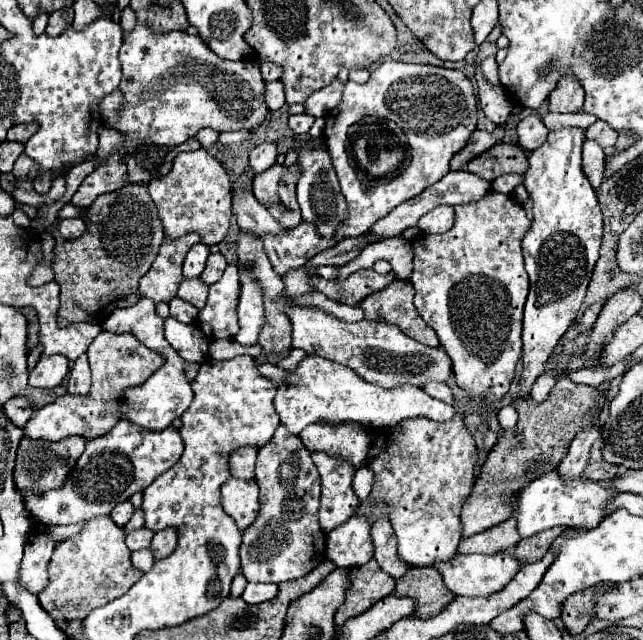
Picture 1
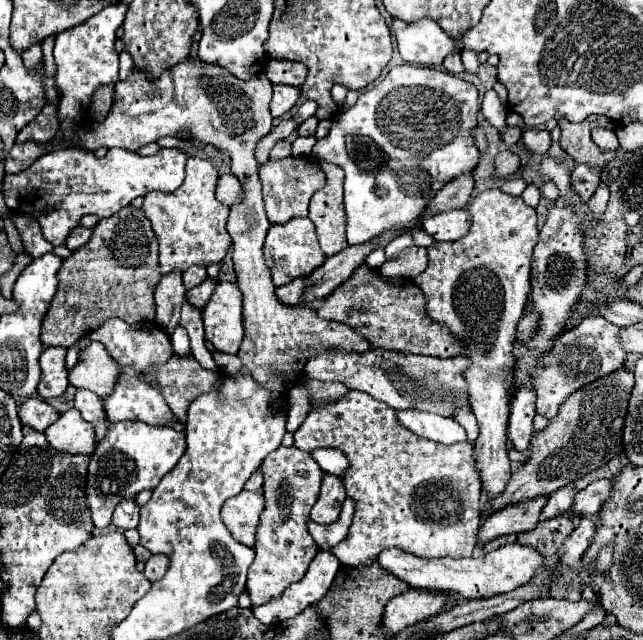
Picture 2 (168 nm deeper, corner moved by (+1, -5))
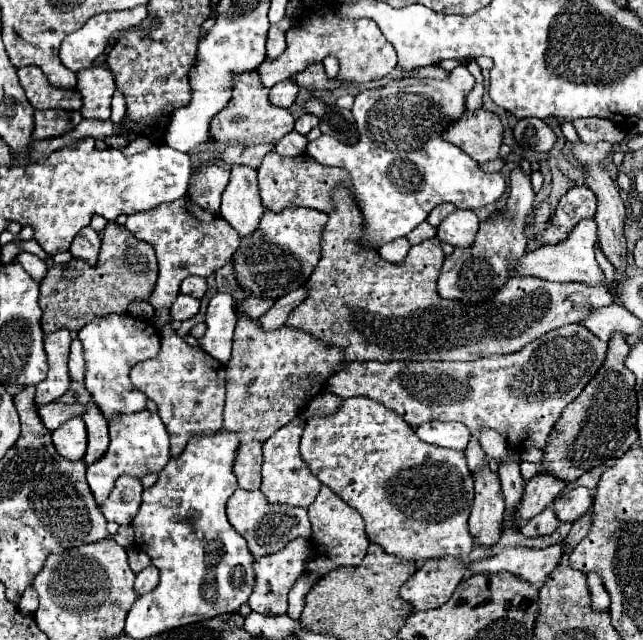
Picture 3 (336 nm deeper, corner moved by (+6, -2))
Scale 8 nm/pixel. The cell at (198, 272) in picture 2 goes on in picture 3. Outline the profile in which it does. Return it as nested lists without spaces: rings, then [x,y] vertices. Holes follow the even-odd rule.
[[[188,276],[184,282],[182,282],[182,288],[180,292],[182,294],[188,294],[188,296],[196,296],[196,298],[202,298],[206,294],[206,280],[200,278],[200,276]]]

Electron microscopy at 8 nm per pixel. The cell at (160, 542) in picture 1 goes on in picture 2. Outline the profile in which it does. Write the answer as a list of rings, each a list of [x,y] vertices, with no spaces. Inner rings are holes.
[[[157,553],[157,555],[151,555],[151,559],[145,563],[145,571],[143,573],[153,583],[153,581],[161,579],[161,575],[165,575],[167,565],[169,565],[169,557],[165,553]]]

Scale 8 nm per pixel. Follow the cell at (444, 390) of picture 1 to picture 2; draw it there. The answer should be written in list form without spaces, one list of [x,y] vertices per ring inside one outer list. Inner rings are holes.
[[[455,407],[455,411],[453,411],[453,419],[467,431],[469,441],[475,441],[475,439],[477,439],[477,435],[479,435],[477,419],[475,419],[475,415],[473,415],[469,409],[459,409],[459,407]]]

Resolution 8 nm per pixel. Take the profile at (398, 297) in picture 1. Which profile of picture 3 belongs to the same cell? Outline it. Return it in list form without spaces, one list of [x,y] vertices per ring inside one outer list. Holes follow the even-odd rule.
[[[342,186],[334,190],[334,212],[328,214],[328,224],[322,236],[322,260],[306,282],[308,294],[300,306],[296,306],[288,320],[288,328],[304,330],[316,340],[338,346],[344,356],[336,372],[348,362],[392,362],[392,360],[478,360],[494,354],[512,354],[522,350],[528,342],[538,336],[580,322],[588,316],[590,310],[612,304],[612,294],[604,284],[588,286],[576,282],[548,282],[538,278],[520,278],[512,276],[504,282],[504,288],[496,292],[484,304],[464,304],[460,300],[444,300],[436,292],[436,280],[440,274],[440,264],[444,262],[444,252],[440,240],[434,236],[410,248],[404,264],[388,264],[382,260],[378,250],[364,248],[364,216],[358,206],[352,202],[350,192]]]

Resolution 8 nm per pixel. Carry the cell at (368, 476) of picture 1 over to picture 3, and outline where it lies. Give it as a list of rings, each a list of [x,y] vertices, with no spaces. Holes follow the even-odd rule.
[[[236,490],[226,506],[228,520],[238,534],[242,534],[248,542],[254,558],[268,556],[272,552],[282,550],[294,538],[310,538],[310,520],[306,508],[294,508],[288,504],[270,504],[260,490]]]

